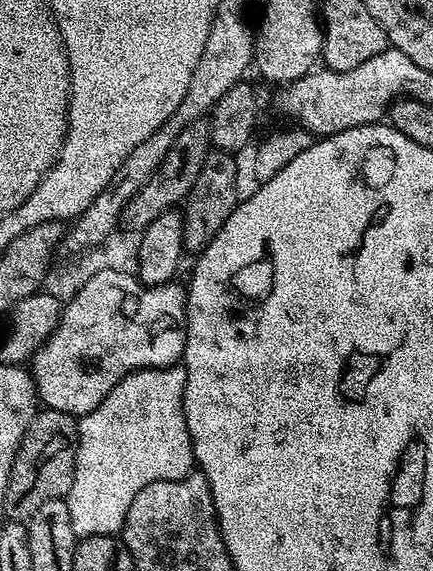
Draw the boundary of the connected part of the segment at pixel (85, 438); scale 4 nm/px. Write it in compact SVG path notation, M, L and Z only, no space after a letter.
M181 364L170 365L166 369L136 369L133 373L127 373L108 391L104 403L96 407L90 413L85 413L78 422L78 454L76 455L76 467L74 468L74 478L70 493L64 500L68 503L68 511L72 515L72 527L74 528L75 538L81 539L92 535L118 535L121 534L122 524L128 515L128 507L132 507L132 499L148 487L148 483L157 481L183 481L195 468L194 448L190 442L190 436L186 430L186 420L184 419L184 391L186 390L186 370Z

